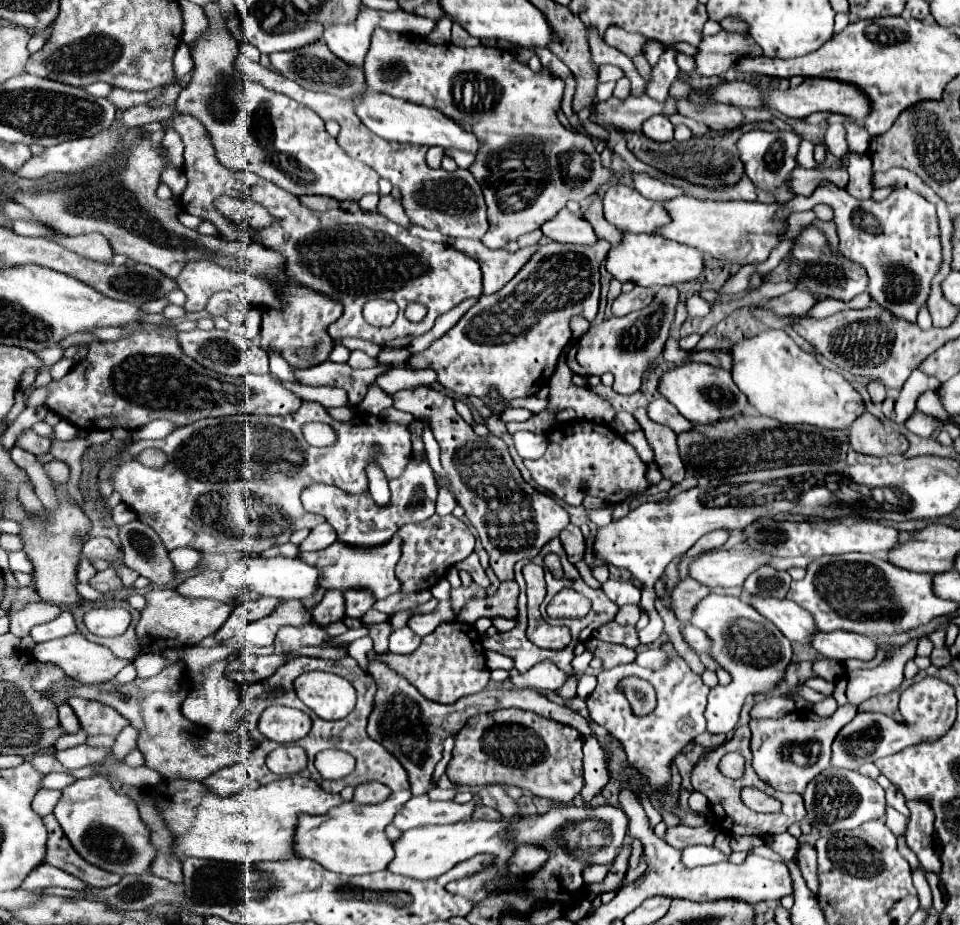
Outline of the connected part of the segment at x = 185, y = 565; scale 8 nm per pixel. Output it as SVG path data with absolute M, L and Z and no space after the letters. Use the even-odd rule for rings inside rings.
M178 548L178 550L172 550L170 552L170 560L176 568L176 572L188 572L188 570L194 570L202 564L202 554L192 550L192 548Z

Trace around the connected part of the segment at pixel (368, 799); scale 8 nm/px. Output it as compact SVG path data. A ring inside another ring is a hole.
M368 782L368 784L360 784L356 786L356 792L353 795L353 801L362 804L378 804L378 802L384 802L386 798L390 796L390 790L386 784L380 784L380 782Z

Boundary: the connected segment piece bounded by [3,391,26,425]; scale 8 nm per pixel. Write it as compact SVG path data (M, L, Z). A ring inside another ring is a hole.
M17 391L15 395L15 403L10 410L10 412L7 414L6 418L4 419L3 424L9 425L11 422L13 422L18 415L25 409L26 407L26 401L24 398L24 394L22 391Z

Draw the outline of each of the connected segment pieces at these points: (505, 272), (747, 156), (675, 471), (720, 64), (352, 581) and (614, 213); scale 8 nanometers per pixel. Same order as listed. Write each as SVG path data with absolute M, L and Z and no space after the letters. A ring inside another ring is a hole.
M458 238L454 242L454 248L472 256L476 262L480 262L480 268L484 274L484 294L494 294L504 284L508 284L516 276L516 272L520 272L520 268L524 268L524 264L528 262L528 256L532 256L532 252L536 252L538 244L520 248L516 252L508 252L504 248L490 250L480 240Z
M750 130L740 136L736 142L738 156L744 164L746 176L764 190L780 186L788 180L790 172L796 168L796 152L800 148L802 136L792 130L778 130L778 132L764 132L764 130Z
M638 408L634 412L634 418L640 424L640 428L644 430L646 440L654 452L654 462L660 468L660 472L664 474L664 478L668 478L674 484L682 482L686 476L686 468L678 454L676 434L668 426L660 426L660 424L652 422L648 418L646 408Z
M720 32L716 36L706 36L698 46L696 56L696 74L698 76L714 76L732 70L732 64L740 60L740 56L760 56L758 44L744 36L742 32Z
M394 536L392 540L388 540L388 544L380 544L380 548L348 548L348 544L340 544L336 540L324 550L302 552L300 558L324 572L320 580L322 590L348 592L352 588L364 588L364 590L370 590L370 594L376 600L382 600L394 592L400 592L400 580L394 574L394 566L400 558L401 546L400 536Z
M620 182L612 184L604 196L604 216L616 228L636 234L656 234L658 228L670 222L662 204L646 200Z

